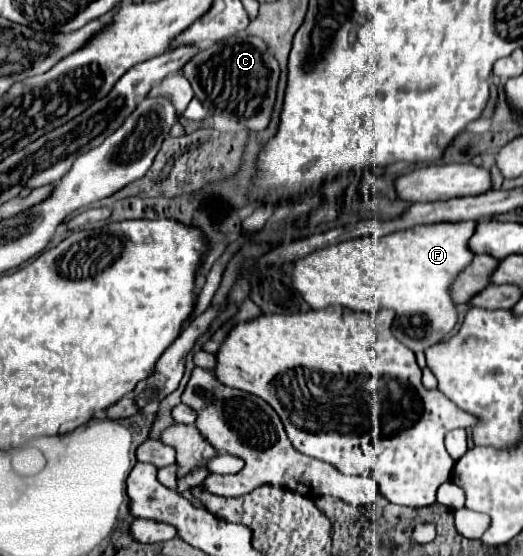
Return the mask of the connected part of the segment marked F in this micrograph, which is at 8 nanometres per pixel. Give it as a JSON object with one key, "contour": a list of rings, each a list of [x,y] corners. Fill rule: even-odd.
{"contour":[[[458,221],[458,223],[432,223],[418,225],[406,231],[390,233],[386,237],[362,237],[336,243],[332,247],[318,249],[294,263],[292,283],[294,289],[306,299],[312,309],[322,309],[328,305],[342,305],[352,311],[376,315],[380,309],[394,309],[396,317],[392,323],[394,337],[404,343],[414,353],[424,351],[442,341],[456,325],[456,307],[448,295],[448,285],[452,279],[474,259],[474,253],[468,249],[468,239],[472,237],[476,221]]]}

